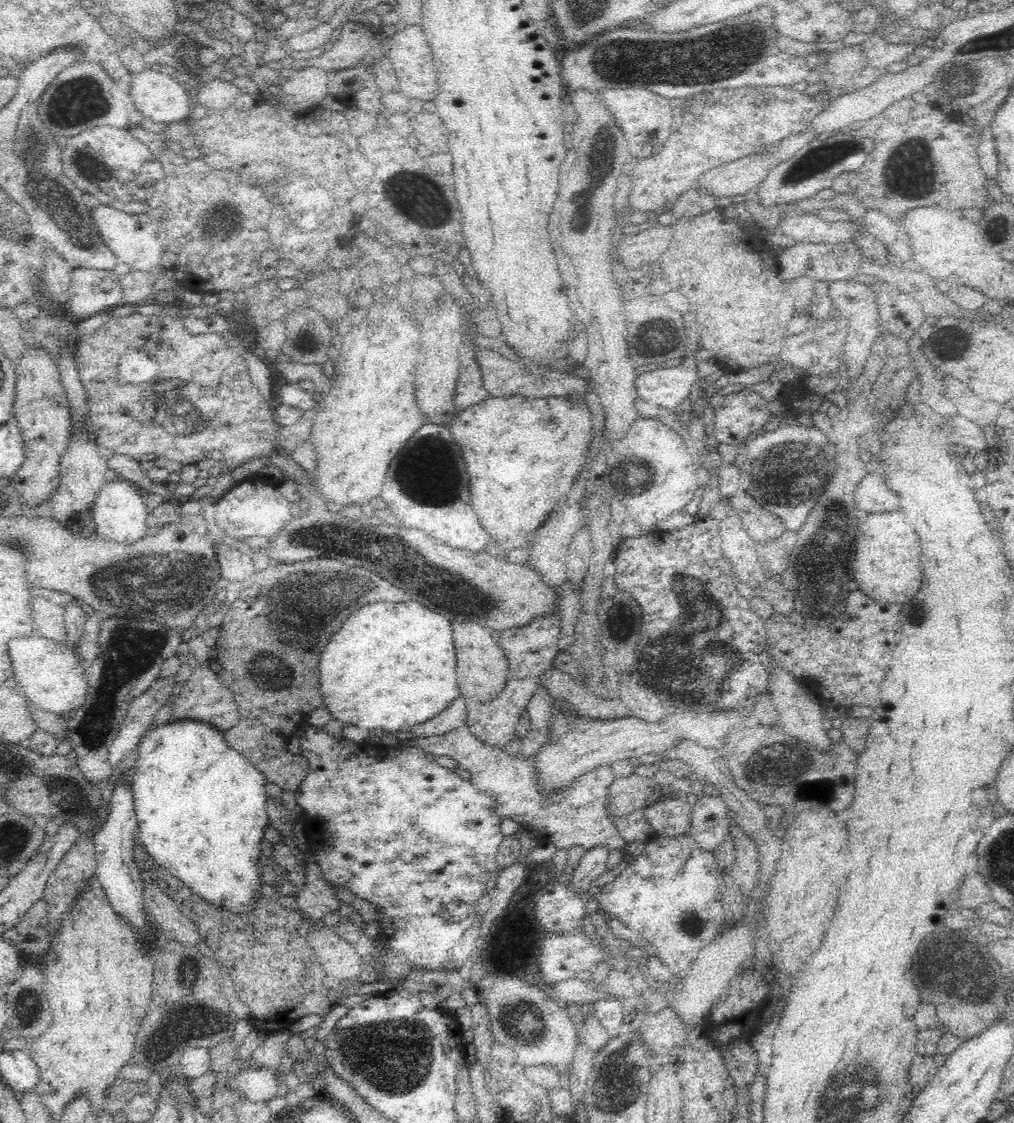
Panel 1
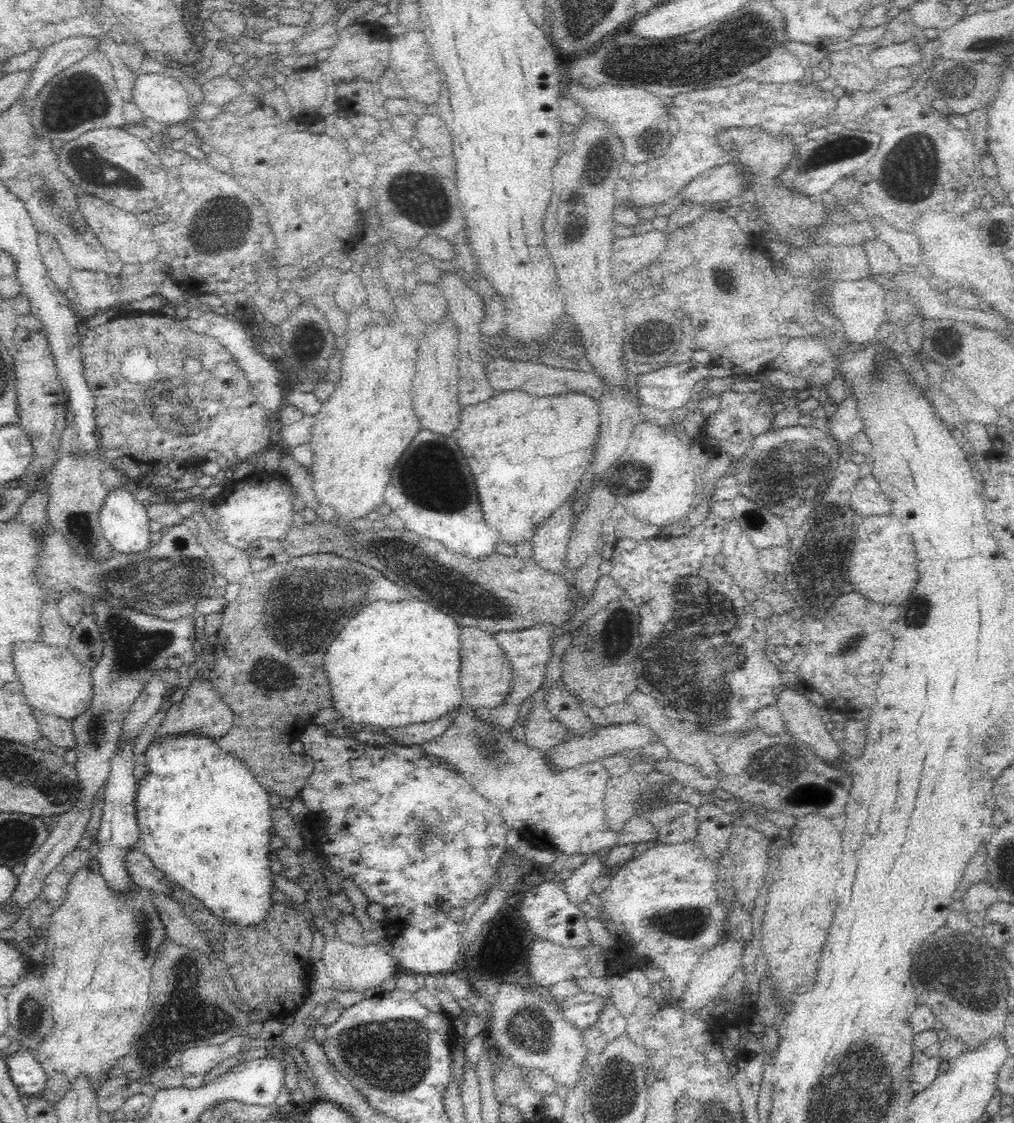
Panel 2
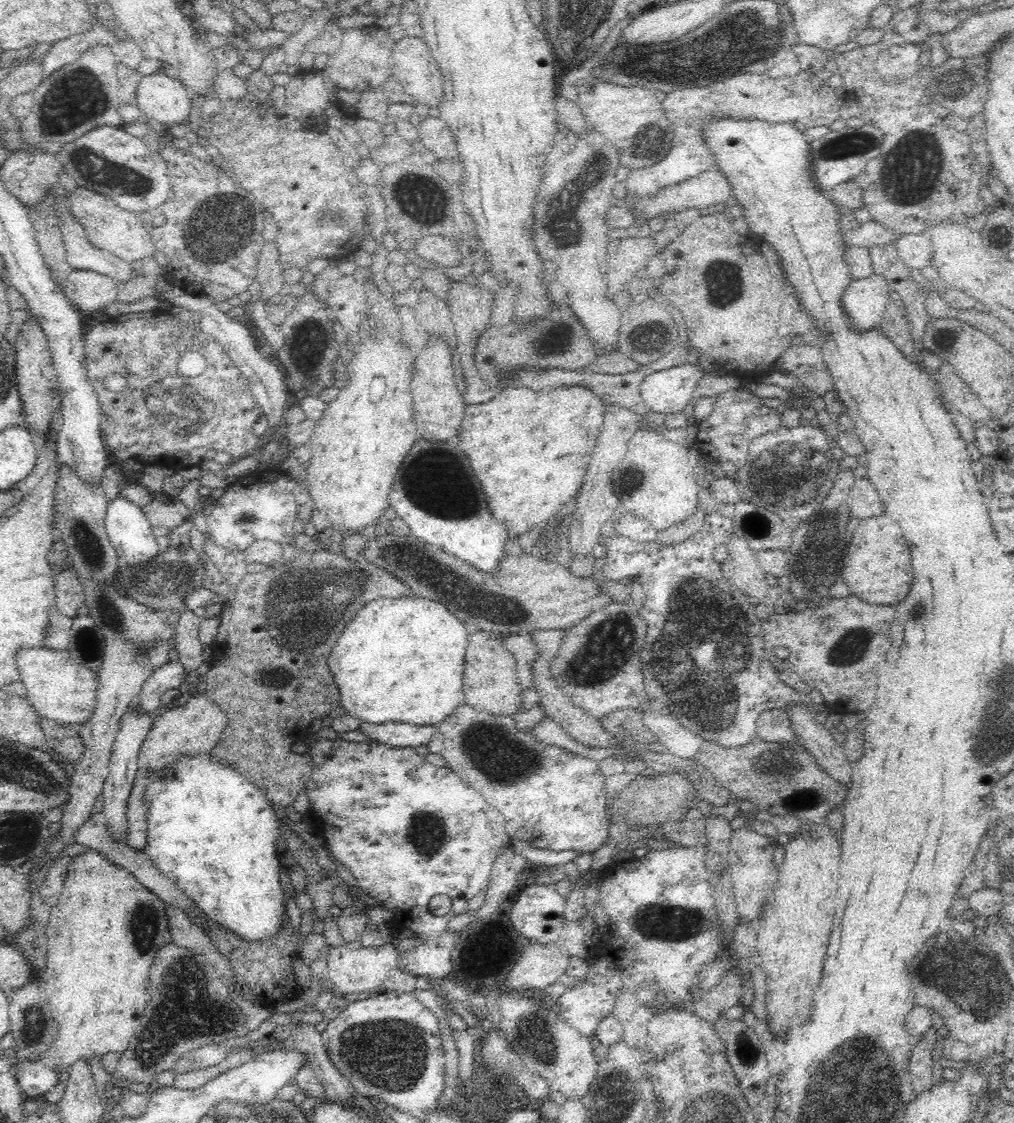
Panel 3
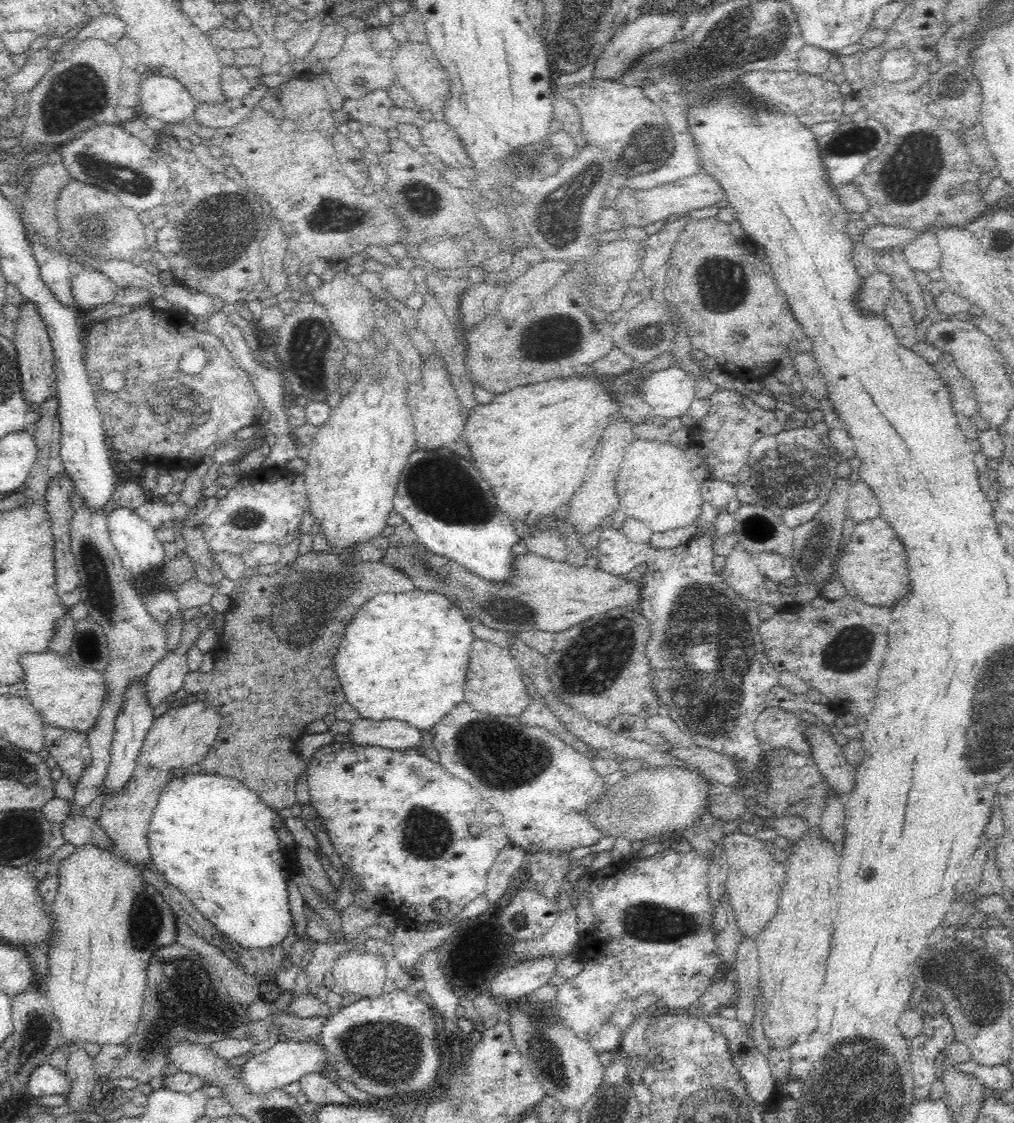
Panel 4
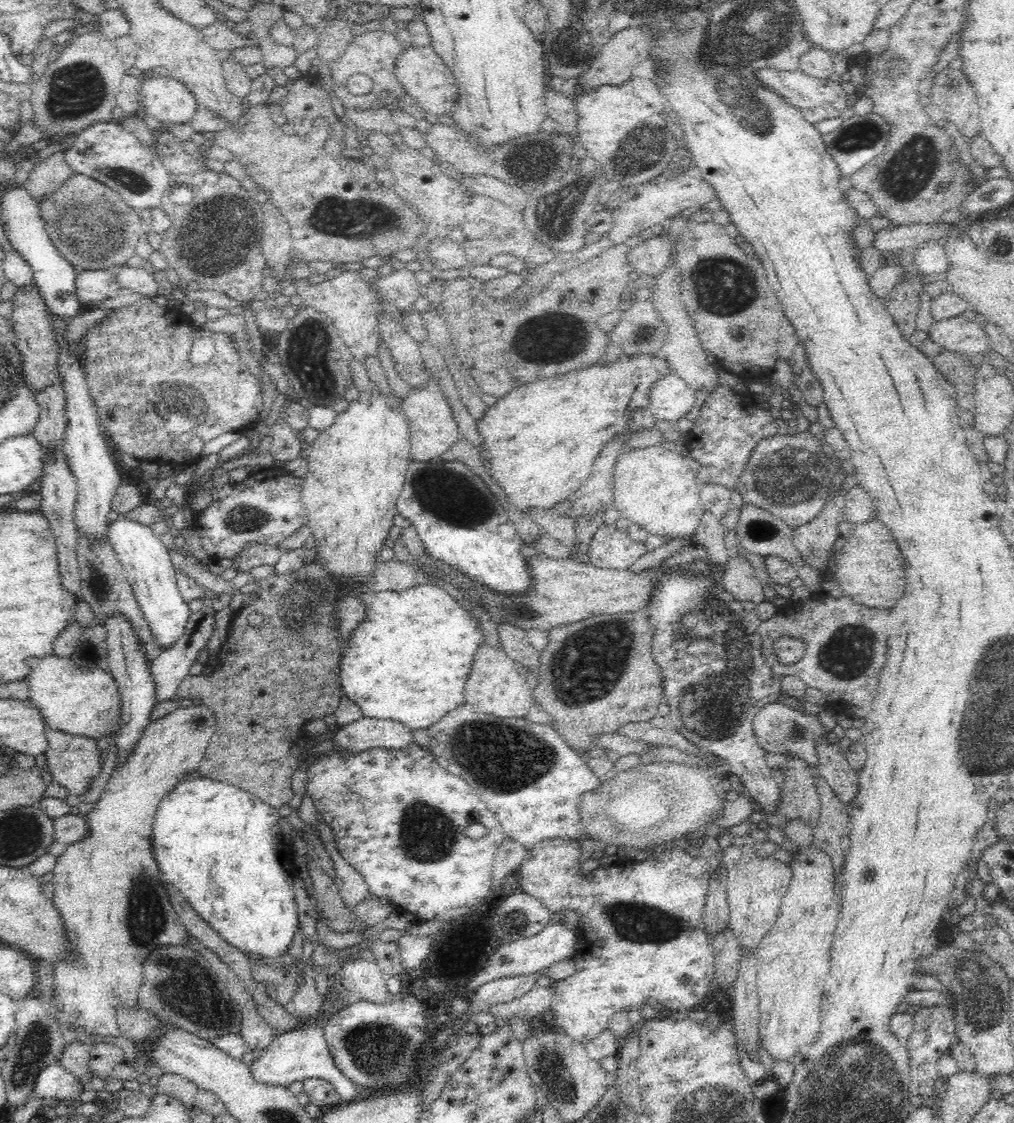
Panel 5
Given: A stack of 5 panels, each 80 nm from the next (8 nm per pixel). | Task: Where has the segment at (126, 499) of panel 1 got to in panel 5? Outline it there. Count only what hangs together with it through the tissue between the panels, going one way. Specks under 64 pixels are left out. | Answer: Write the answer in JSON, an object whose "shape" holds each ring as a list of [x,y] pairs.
{"shape":[[[126,515],[111,518],[110,527],[107,528],[107,538],[116,551],[120,564],[124,567],[126,578],[132,587],[138,605],[140,605],[140,612],[144,613],[144,620],[148,621],[148,629],[152,629],[152,637],[156,639],[156,645],[160,645],[162,650],[169,649],[181,637],[181,634],[184,634],[188,617],[192,612],[190,612],[189,604],[184,603],[184,599],[178,592],[177,572],[172,566],[168,548],[160,541],[160,536],[156,535],[151,527],[133,522]]]}

